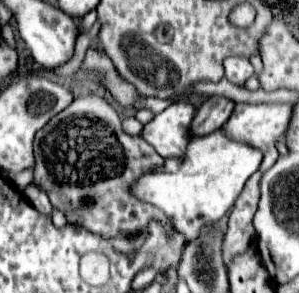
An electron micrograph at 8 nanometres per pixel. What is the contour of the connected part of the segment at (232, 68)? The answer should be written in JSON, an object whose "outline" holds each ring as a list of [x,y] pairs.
{"outline":[[[228,57],[224,61],[224,73],[230,83],[244,87],[244,83],[254,75],[254,67],[246,57]]]}

